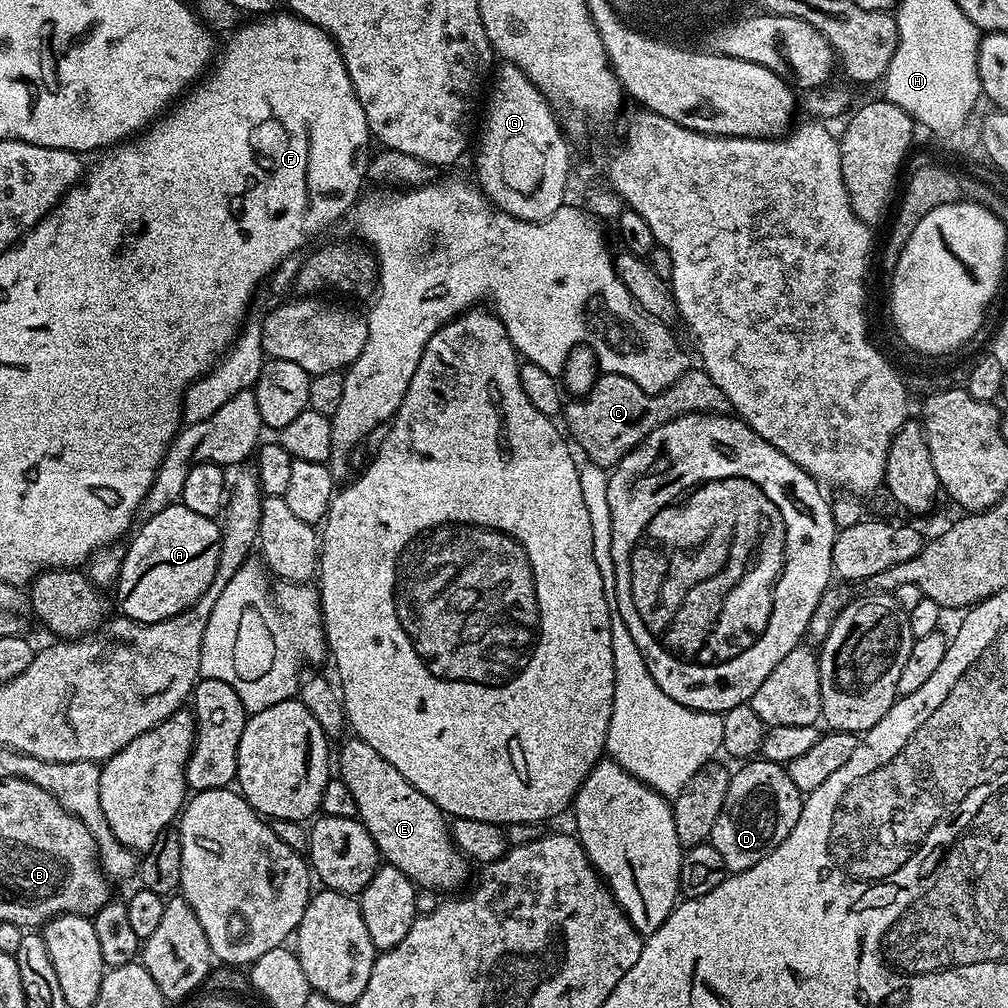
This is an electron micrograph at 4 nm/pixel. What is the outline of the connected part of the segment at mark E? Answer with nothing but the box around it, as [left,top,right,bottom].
[338,738,470,894]

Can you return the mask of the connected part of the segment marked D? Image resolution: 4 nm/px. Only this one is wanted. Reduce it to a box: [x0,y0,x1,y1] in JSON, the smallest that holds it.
[710,758,802,873]

